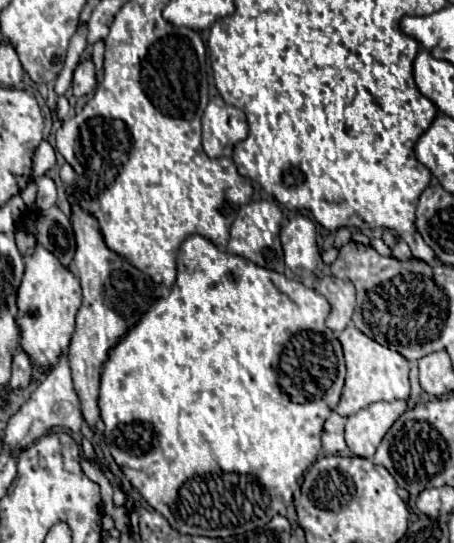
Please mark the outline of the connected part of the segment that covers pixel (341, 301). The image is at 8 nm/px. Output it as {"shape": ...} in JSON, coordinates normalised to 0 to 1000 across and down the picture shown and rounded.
{"shape":[[[720,508],[703,523],[703,538],[729,560],[729,578],[716,600],[733,611],[751,611],[773,593],[773,578],[782,567],[782,527],[769,516]]]}

